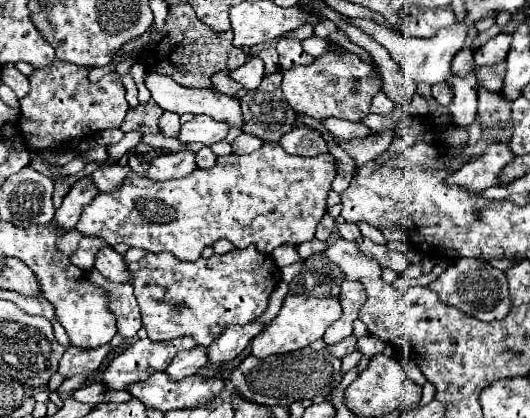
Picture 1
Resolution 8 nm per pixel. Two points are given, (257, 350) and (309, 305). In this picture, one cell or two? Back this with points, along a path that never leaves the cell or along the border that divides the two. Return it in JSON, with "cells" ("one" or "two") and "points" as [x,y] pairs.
{"cells":"one","points":[[269,347]]}

